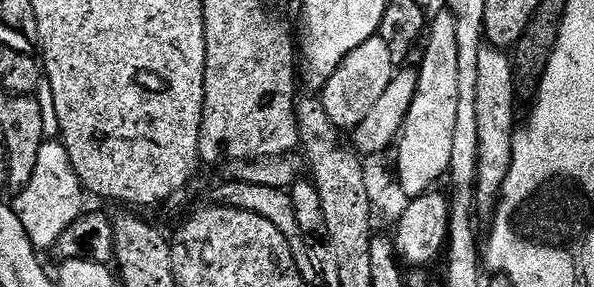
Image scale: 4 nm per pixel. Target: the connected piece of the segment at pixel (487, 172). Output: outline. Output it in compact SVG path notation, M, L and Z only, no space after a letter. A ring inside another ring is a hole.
M484 46L478 54L478 174L476 175L476 207L485 218L491 217L496 210L496 202L500 198L500 191L506 182L506 174L510 174L510 162L514 150L514 138L518 121L516 121L516 88L518 77L514 71L513 61L507 51L491 46Z

